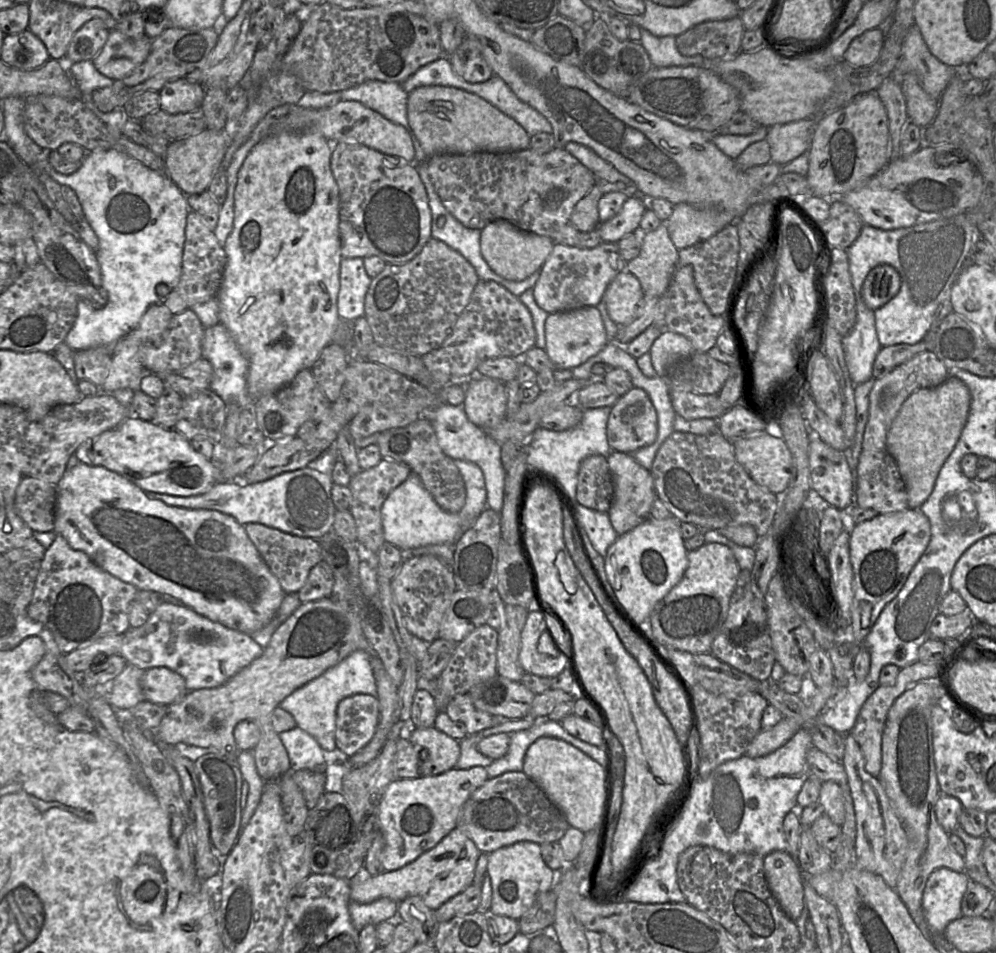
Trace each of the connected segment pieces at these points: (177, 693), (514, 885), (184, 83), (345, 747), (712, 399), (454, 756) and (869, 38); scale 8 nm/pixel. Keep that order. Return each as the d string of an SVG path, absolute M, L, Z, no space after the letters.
M166 667L145 670L141 687L144 701L163 706L177 702L187 693L184 678Z
M520 841L488 854L487 875L491 880L490 911L519 920L533 905L537 896L552 889L561 871L553 871L544 862L540 844Z
M186 79L168 82L159 91L160 108L169 114L192 112L200 109L205 94L200 83Z
M355 694L341 700L336 710L336 749L350 757L366 746L379 722L377 697Z
M669 389L669 395L675 413L686 420L701 418L717 420L727 411L716 394L695 394Z
M434 726L412 728L408 740L420 750L421 776L437 776L456 768L460 757L460 741L439 731Z
M882 27L865 31L850 43L843 60L854 67L873 64L881 54L884 38Z

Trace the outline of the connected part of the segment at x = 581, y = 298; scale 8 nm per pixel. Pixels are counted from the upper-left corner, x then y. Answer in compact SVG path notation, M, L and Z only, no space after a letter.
M602 242L594 248L554 243L552 252L539 270L533 295L537 305L548 313L597 306L615 276L626 269L617 243Z

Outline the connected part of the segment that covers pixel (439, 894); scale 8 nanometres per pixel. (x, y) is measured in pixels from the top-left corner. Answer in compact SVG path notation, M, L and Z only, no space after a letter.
M455 828L434 848L404 867L384 871L363 881L350 881L350 899L360 904L368 904L379 898L389 898L399 903L407 897L418 896L428 908L437 910L472 885L480 854L476 844L463 831Z

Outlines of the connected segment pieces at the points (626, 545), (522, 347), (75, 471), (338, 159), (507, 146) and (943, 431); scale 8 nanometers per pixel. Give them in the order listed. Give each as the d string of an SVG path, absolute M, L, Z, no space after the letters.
M674 516L664 520L654 520L649 517L632 530L619 535L610 545L604 557L605 572L618 600L617 602L640 625L649 619L655 605L679 583L688 567L688 551L684 546L684 539L681 535L681 523Z
M480 280L446 340L421 358L431 372L455 378L472 378L476 376L482 361L498 357L521 359L524 353L535 347L535 342L531 313L519 297L494 281Z
M79 462L72 469L65 471L61 480L56 484L54 531L63 536L73 549L84 552L97 566L121 581L133 585L138 590L170 595L177 599L181 605L197 614L247 635L258 632L273 619L286 595L278 579L271 573L254 544L248 538L244 526L232 516L215 510L169 506L161 500L150 499L133 482L102 466L88 466Z
M334 142L330 167L339 191L339 235L343 258L378 256L389 264L403 264L421 252L432 238L432 213L426 188L414 163L357 142Z
M423 86L408 95L407 120L428 156L473 152L510 152L530 148L527 132L481 97L454 87Z
M950 376L937 387L914 391L903 403L887 434L887 449L905 481L910 509L919 509L933 491L937 476L958 442L971 404L967 385Z

